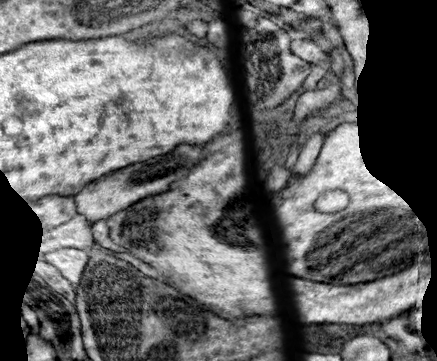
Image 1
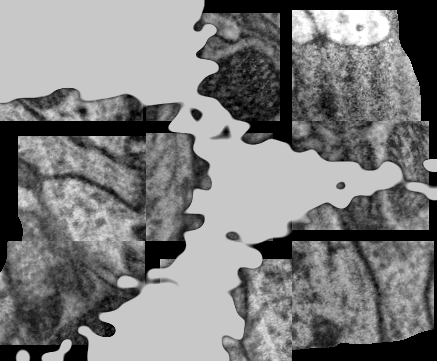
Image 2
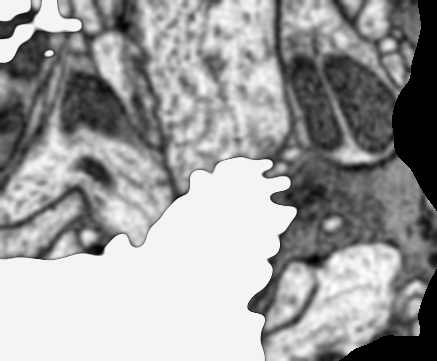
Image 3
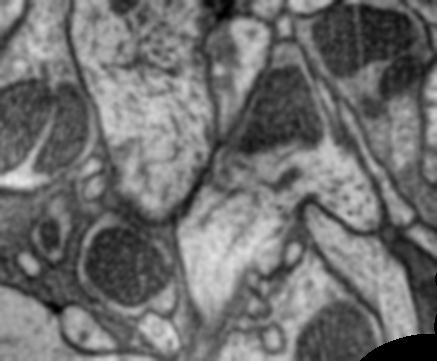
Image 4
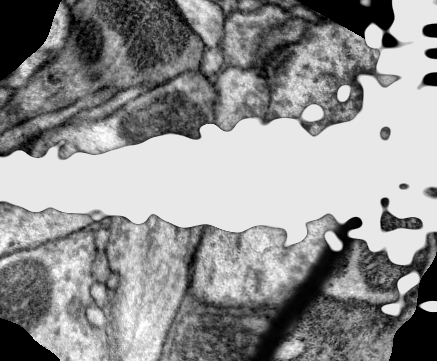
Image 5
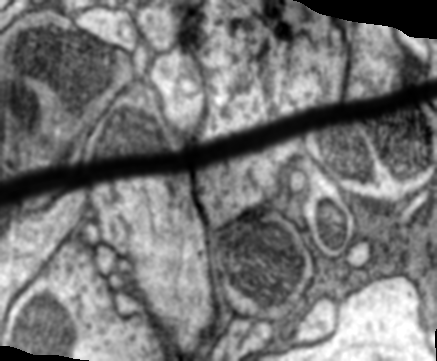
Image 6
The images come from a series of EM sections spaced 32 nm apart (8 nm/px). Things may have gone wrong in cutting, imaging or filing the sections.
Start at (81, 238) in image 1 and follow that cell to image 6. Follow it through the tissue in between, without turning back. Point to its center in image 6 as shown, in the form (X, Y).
(159, 20)

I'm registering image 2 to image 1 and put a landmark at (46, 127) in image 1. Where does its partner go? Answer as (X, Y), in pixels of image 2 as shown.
(299, 327)

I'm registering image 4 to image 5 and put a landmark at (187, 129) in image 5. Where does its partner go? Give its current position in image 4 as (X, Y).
(274, 106)

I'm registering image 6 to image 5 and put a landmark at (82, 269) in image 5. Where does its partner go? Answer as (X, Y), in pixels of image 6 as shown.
(90, 272)

